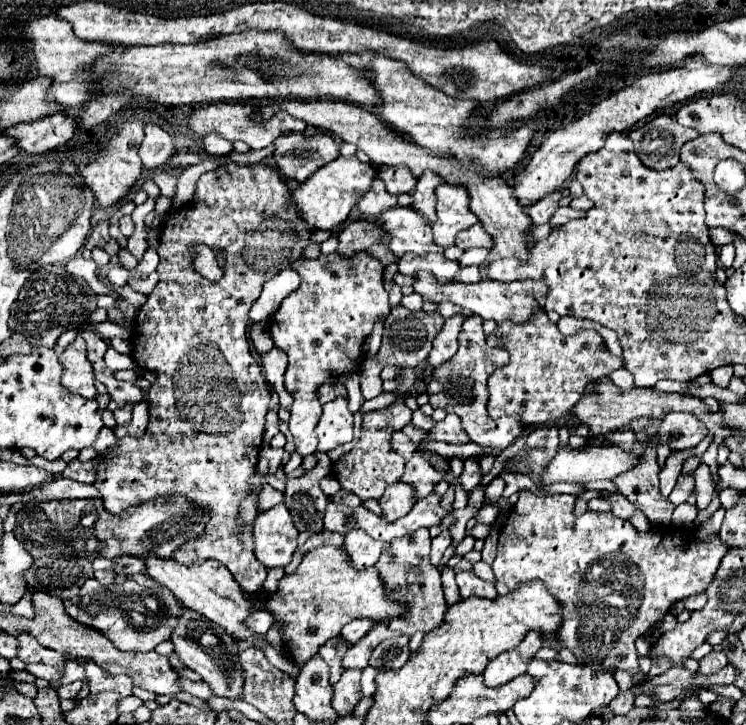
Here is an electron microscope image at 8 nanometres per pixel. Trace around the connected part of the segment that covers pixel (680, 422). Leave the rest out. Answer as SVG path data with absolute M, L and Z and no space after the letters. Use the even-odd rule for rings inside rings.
M668 414L656 434L660 442L672 446L672 450L686 450L698 446L708 434L706 426L692 414Z

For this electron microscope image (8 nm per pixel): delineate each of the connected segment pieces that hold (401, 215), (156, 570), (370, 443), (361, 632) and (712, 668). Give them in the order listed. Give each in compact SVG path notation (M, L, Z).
M396 206L386 214L378 214L378 218L372 220L380 224L384 232L382 242L394 256L402 256L406 252L428 254L444 250L434 244L430 224L412 208Z
M148 554L142 560L146 564L146 572L144 572L146 578L170 588L174 592L174 596L186 604L186 608L190 608L198 614L204 614L212 622L220 624L236 640L246 640L246 638L254 636L242 624L246 620L246 616L250 616L250 612L252 612L250 598L242 592L242 588L234 582L232 574L222 564L218 564L218 562L180 564L174 558L164 560L164 558L158 558L156 554Z
M398 400L396 404L382 408L382 410L364 412L362 436L358 438L358 444L332 466L332 470L344 490L354 492L360 500L368 500L368 498L380 500L386 486L400 480L400 476L404 472L404 458L392 450L390 436L392 436L392 432L402 429L407 422L410 422L410 410L402 404L402 400Z
M354 620L354 622L350 622L350 624L346 624L344 628L342 628L342 636L350 642L350 644L354 644L354 642L358 642L360 638L364 638L368 632L370 632L370 628L374 626L374 622L370 622L370 620Z
M712 650L712 652L710 652L708 656L704 656L698 664L700 664L700 668L698 668L700 674L716 674L716 672L720 672L720 670L728 664L728 660L726 660L726 654L724 654L724 652Z

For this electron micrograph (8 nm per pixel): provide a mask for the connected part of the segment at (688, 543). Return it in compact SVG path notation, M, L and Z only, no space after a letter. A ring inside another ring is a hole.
M528 490L520 492L520 500L512 508L508 520L500 530L498 554L492 564L498 582L506 584L508 590L516 590L518 584L530 580L542 580L548 592L562 602L562 626L556 632L556 638L562 646L566 646L574 656L578 656L580 664L590 666L598 672L616 672L626 670L630 674L638 672L638 656L634 648L634 640L648 634L650 628L658 624L672 608L674 602L684 600L688 596L702 594L712 582L720 560L730 550L718 534L706 536L704 540L694 540L698 526L702 526L712 514L720 508L718 494L712 496L712 502L706 510L700 510L696 516L696 526L688 528L672 528L666 526L666 532L660 528L650 528L640 534L628 520L616 518L614 514L598 514L586 512L580 518L574 516L576 498L570 494L556 494L540 498Z

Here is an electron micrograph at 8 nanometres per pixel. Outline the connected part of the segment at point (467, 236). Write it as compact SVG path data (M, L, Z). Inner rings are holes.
M476 224L470 230L462 230L458 234L456 246L460 250L468 250L468 248L490 248L492 246L492 238L486 234L486 230L482 228L482 224Z

